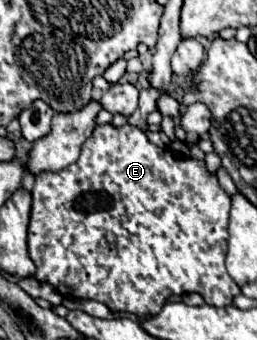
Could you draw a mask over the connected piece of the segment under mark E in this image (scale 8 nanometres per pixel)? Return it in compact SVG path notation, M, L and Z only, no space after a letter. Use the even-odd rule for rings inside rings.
M111 124L97 126L93 130L93 134L85 140L85 144L81 148L81 156L77 162L63 168L61 172L55 172L55 174L43 172L35 178L33 210L31 210L31 222L29 222L29 256L37 266L35 278L39 282L49 282L51 286L55 286L55 290L59 288L61 296L65 296L65 298L97 300L97 302L103 302L111 310L121 310L121 312L129 312L135 316L145 316L145 314L155 316L161 312L165 300L171 294L181 296L185 292L199 292L203 296L203 300L211 306L219 306L219 308L229 306L231 300L241 292L239 286L233 282L233 278L225 270L225 252L227 252L227 238L229 238L229 234L227 234L229 206L231 206L231 198L221 190L217 176L207 172L203 160L175 158L169 150L151 144L147 140L145 132L141 132L129 124L125 124L121 128L115 128ZM107 232L113 232L113 236L115 236L113 246L109 246L109 242L105 240Z

